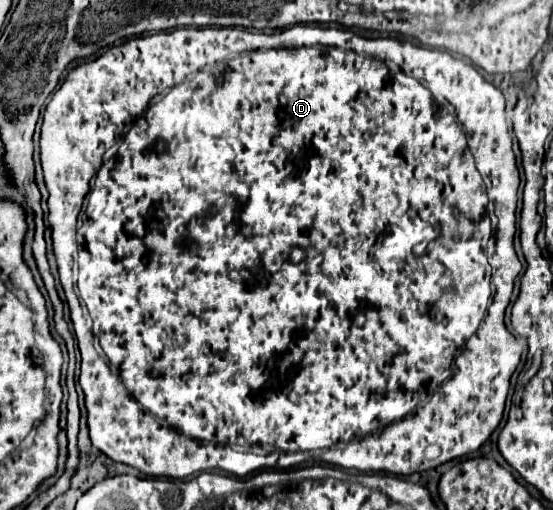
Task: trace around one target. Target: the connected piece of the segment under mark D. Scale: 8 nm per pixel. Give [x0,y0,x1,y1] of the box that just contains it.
[40,23,524,478]

